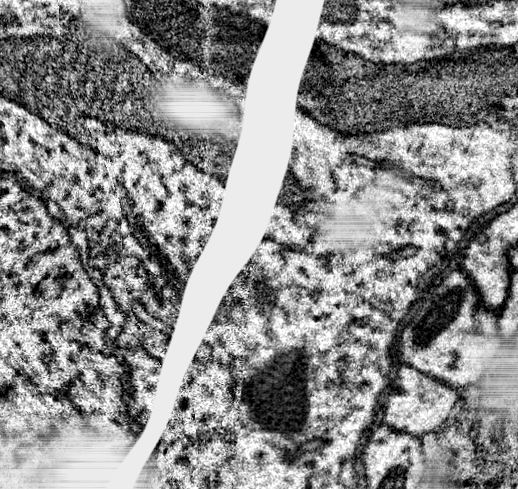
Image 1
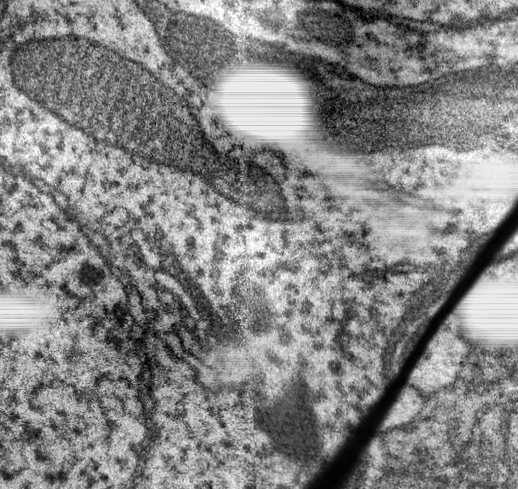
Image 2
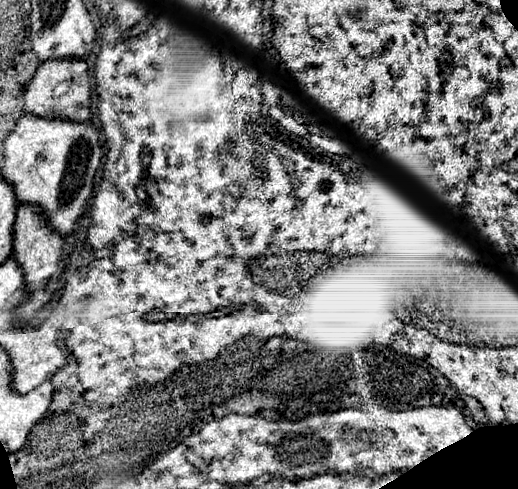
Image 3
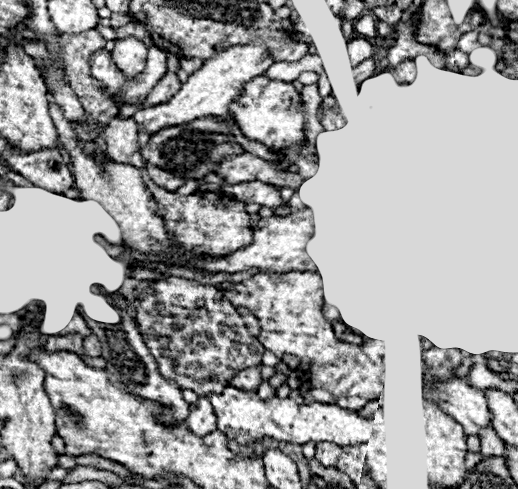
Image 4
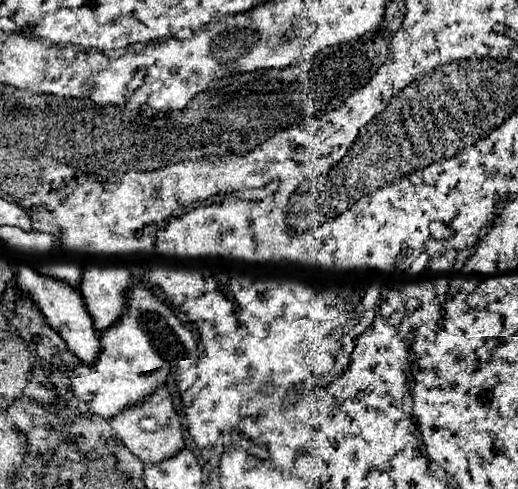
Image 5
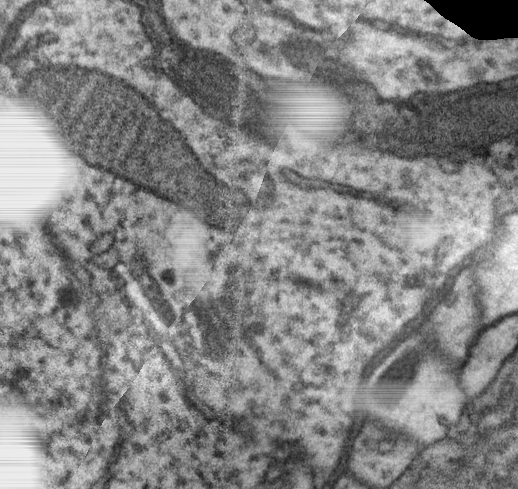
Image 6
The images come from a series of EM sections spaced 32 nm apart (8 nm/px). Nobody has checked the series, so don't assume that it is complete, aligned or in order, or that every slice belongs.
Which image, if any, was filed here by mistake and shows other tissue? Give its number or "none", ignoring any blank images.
4

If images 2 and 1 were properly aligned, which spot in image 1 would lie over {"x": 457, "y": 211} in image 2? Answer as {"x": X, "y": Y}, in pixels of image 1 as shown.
{"x": 455, "y": 189}

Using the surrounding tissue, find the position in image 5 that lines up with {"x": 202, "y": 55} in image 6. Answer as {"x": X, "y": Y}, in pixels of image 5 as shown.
{"x": 344, "y": 48}

